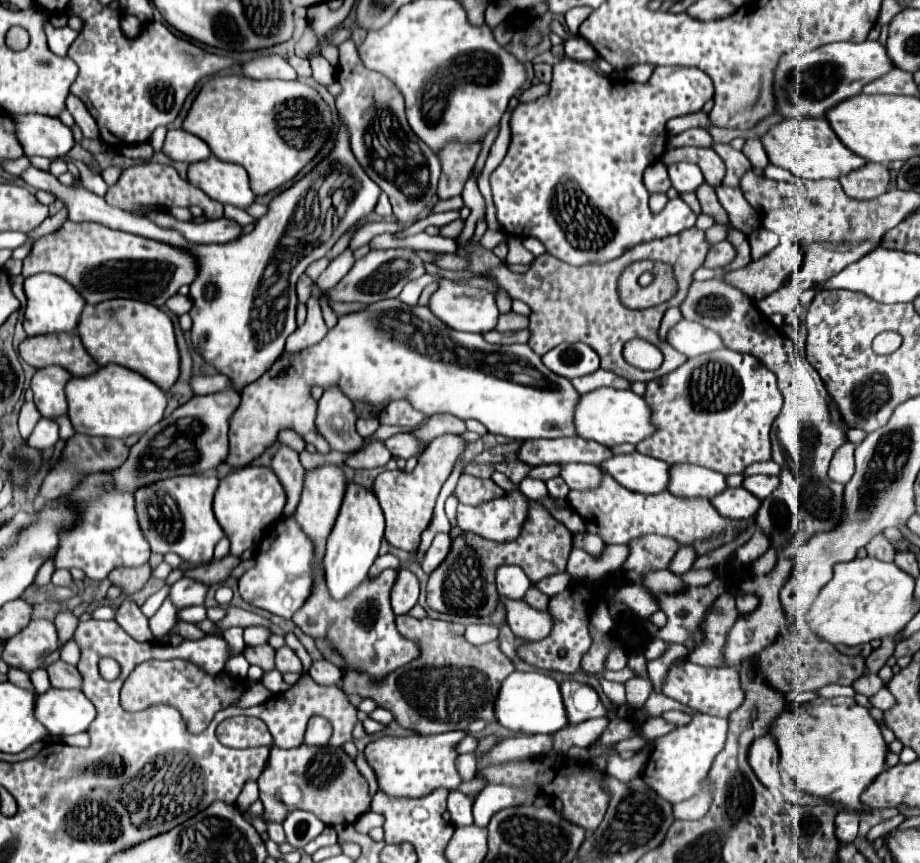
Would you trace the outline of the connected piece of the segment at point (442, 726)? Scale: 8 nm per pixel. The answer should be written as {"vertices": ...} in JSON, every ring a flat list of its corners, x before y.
{"vertices":[[411,615,397,617,397,629,403,637,417,641,423,649,421,657,405,667,389,673,381,683,371,683,367,675,347,669,343,689,373,699,379,707,389,709,401,727,421,735,467,729,473,719,495,721,495,697,501,681,513,673,513,663,501,653,499,641,471,645,465,639,465,627,459,623,435,621,431,617,415,619]]}

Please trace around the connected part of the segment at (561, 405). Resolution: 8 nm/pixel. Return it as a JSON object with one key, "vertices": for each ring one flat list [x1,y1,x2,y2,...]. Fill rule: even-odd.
{"vertices":[[385,299,365,305,357,313,341,315,327,331,323,341,317,345,305,347,297,353,283,351,279,361,255,383,247,385,241,391,241,403,231,415,229,425,229,453,225,463,233,469,247,467,253,459,261,457,269,445,277,441,281,429,291,429,305,441,317,447,317,451,327,453,327,443,319,437,315,429,317,403,311,397,311,389,319,385,323,389,337,387,351,401,365,401,369,405,381,407,387,401,405,399,413,409,425,413,427,417,435,413,449,413,459,419,477,419,489,433,505,435,509,439,527,441,527,439,557,439,571,437,575,429,571,417,579,401,579,393,569,379,551,373,541,357,529,345,493,345,487,343,479,333,455,331,437,319,429,307,405,305,399,299]]}

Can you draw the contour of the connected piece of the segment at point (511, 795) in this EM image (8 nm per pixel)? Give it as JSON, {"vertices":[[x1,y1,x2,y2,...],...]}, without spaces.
{"vertices":[[487,785,473,803,473,823,477,827,487,827,489,819,503,807,533,803,533,789,513,789,507,785]]}

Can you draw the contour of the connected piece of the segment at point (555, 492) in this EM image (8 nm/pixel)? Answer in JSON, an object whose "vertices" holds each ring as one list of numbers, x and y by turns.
{"vertices":[[553,477,551,481,545,481,545,485,547,485,547,491,549,491,551,497,557,497,557,499,561,499,561,501,567,499,569,487,567,487,567,483,565,483,561,477]]}

